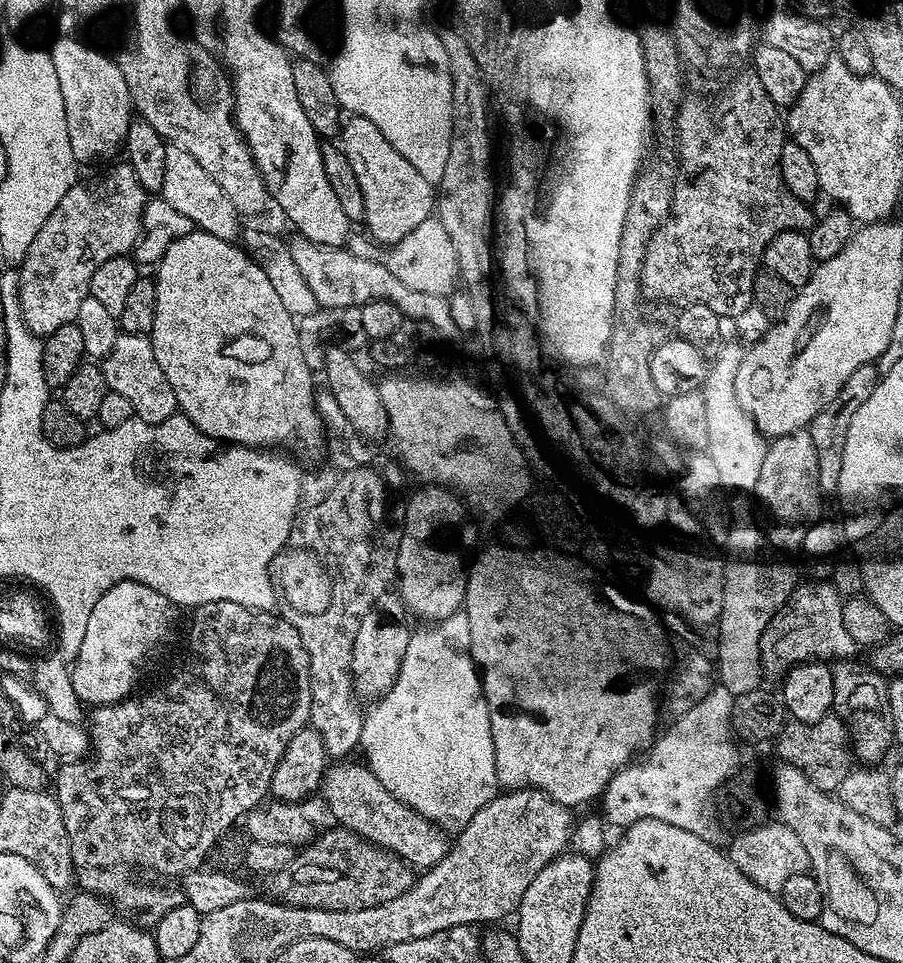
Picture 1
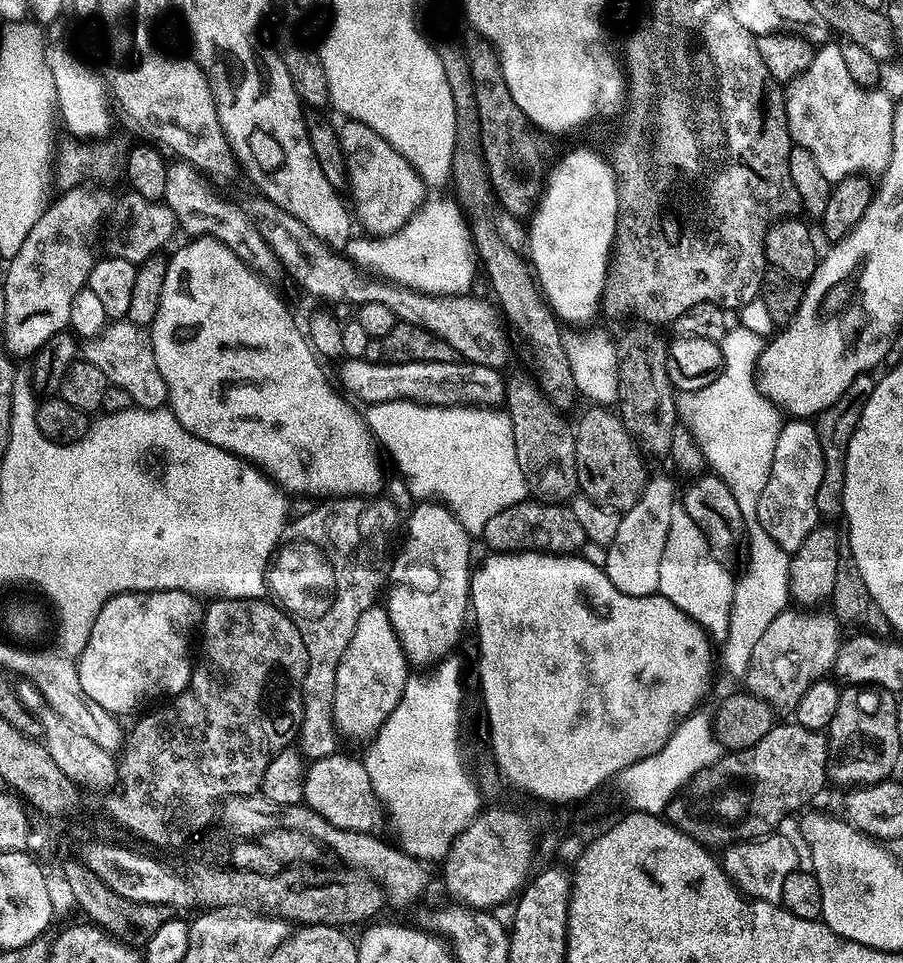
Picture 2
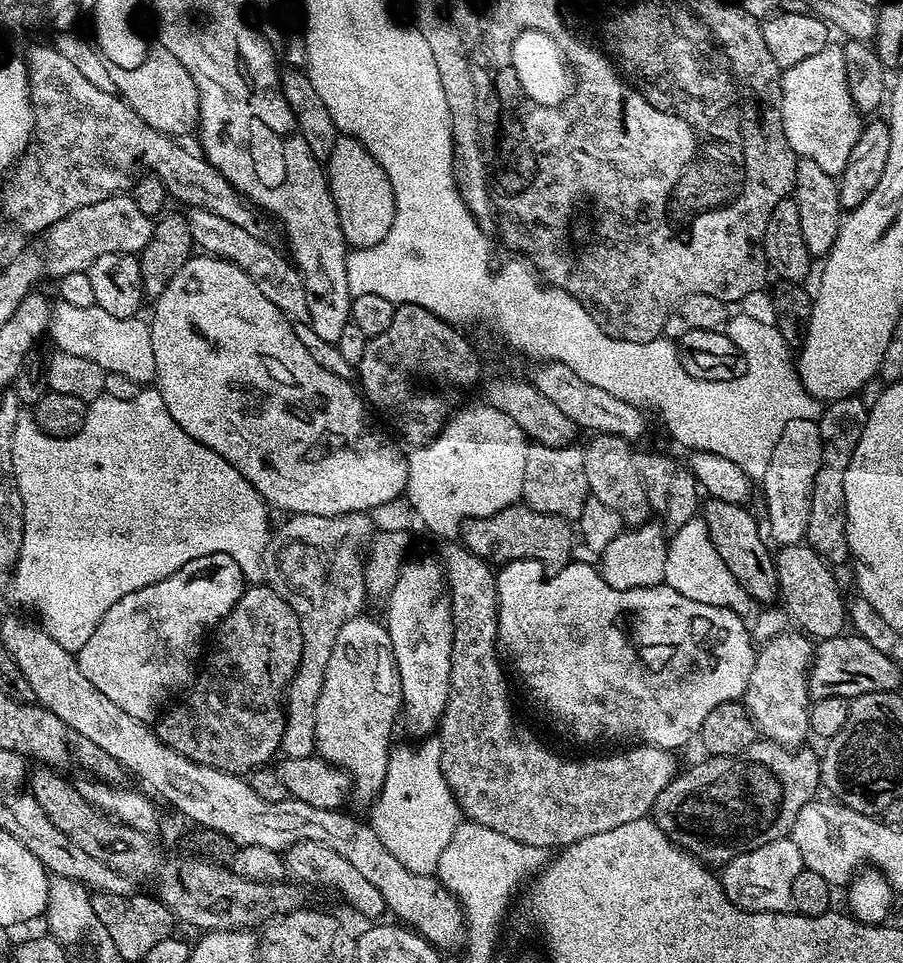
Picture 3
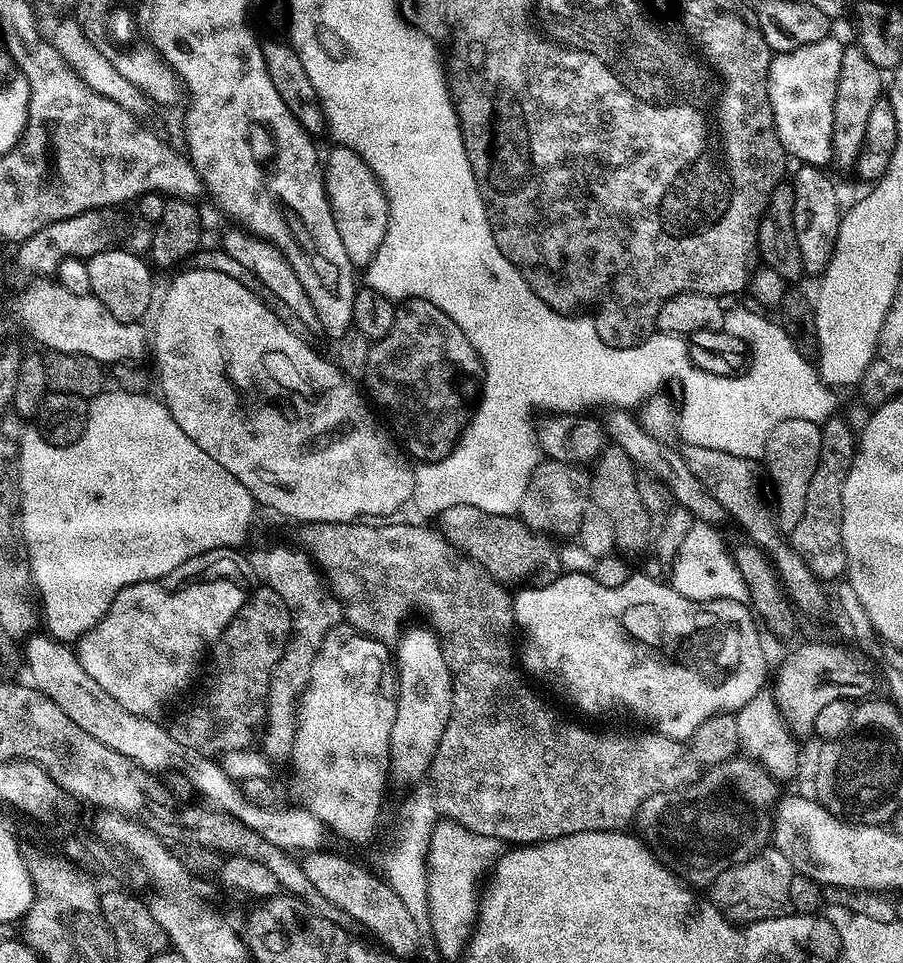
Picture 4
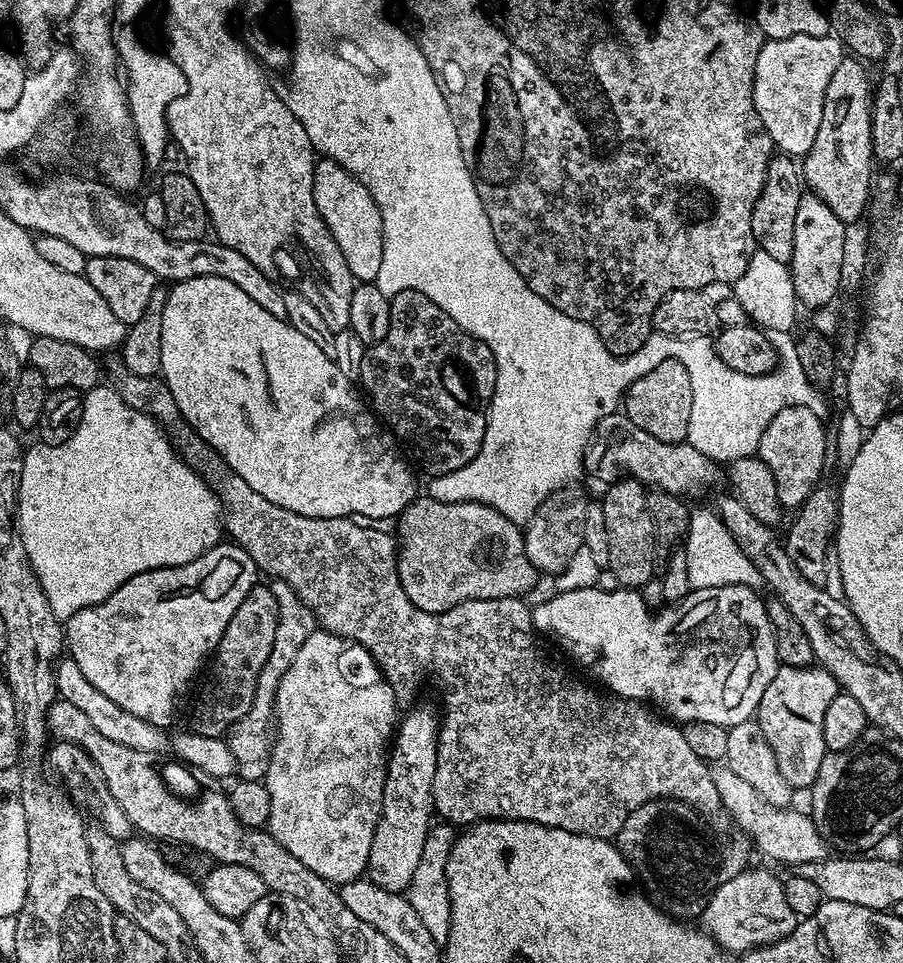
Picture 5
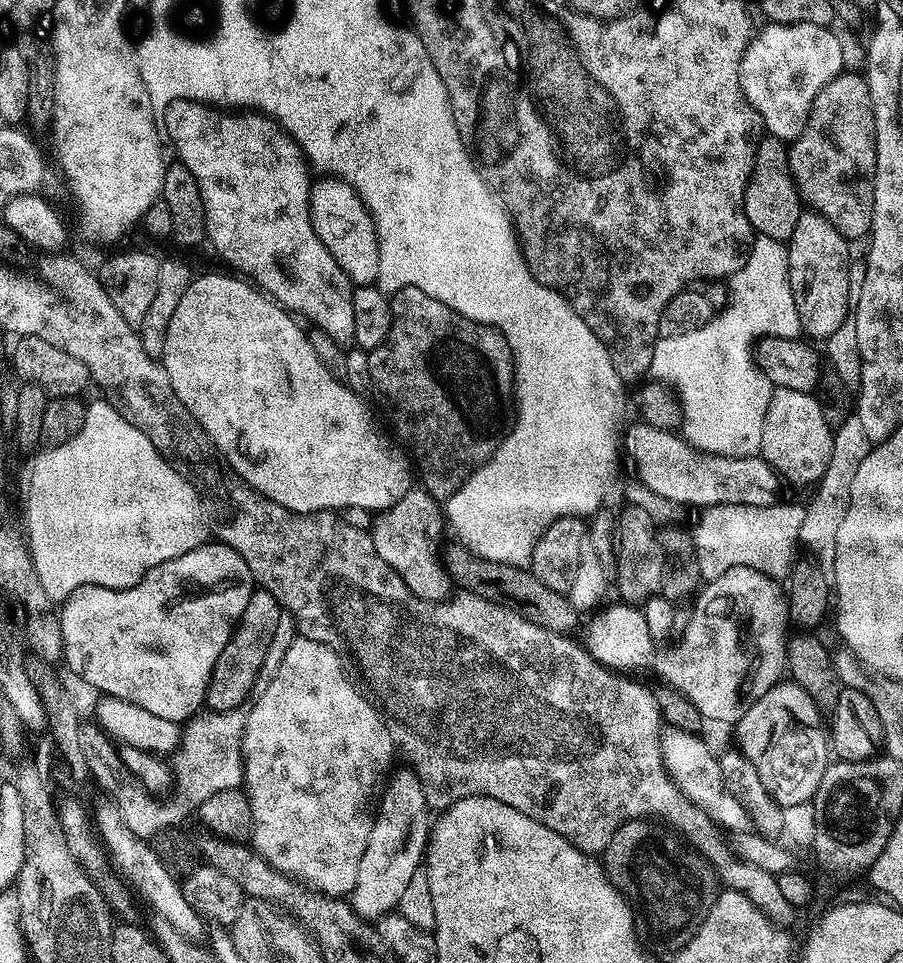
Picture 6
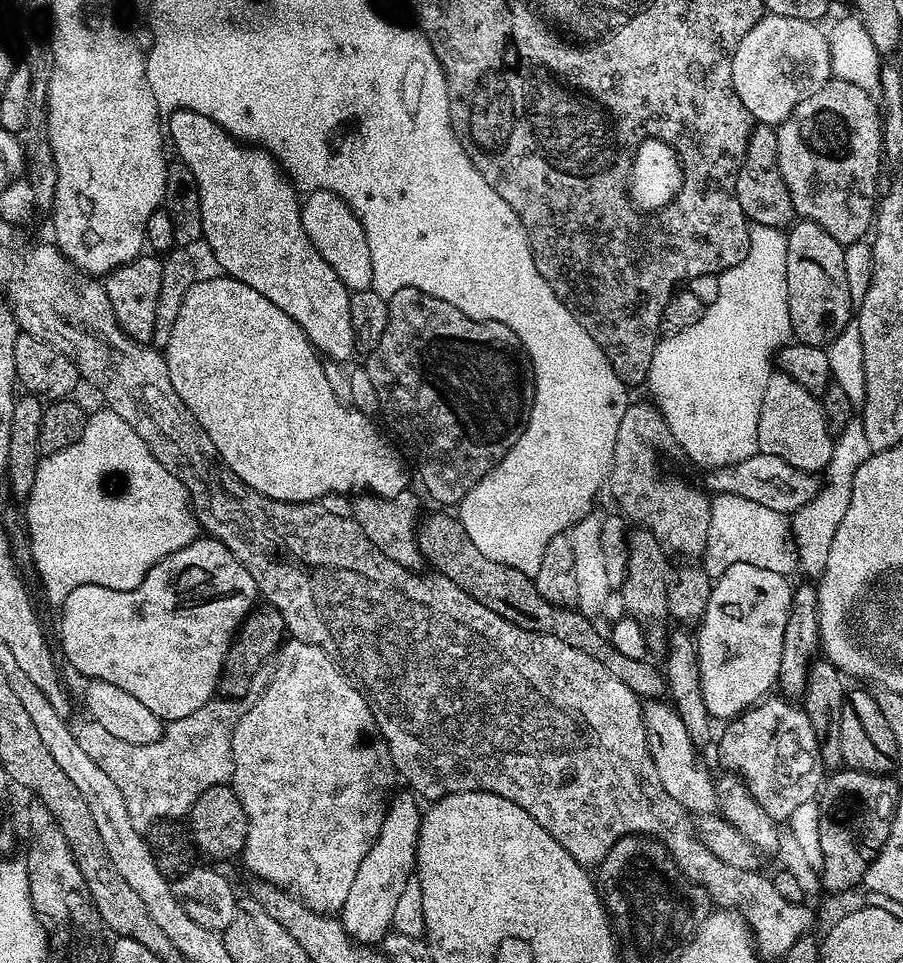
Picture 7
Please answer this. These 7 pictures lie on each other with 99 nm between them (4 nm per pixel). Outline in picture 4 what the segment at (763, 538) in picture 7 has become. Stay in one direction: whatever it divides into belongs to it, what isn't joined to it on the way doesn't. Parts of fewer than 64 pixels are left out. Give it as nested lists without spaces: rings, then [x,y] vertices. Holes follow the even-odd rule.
[[[694,523],[683,541],[677,560],[670,567],[672,589],[691,600],[733,600],[748,604],[748,587],[738,574],[735,555],[724,545],[717,529],[711,524]]]

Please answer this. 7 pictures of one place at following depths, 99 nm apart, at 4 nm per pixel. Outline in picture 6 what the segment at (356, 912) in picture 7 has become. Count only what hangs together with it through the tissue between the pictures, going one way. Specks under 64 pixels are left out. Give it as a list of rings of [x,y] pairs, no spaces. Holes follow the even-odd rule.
[[[411,766],[397,767],[389,775],[383,792],[380,794],[378,807],[376,809],[376,820],[372,823],[370,839],[366,841],[366,850],[362,853],[362,863],[358,866],[358,882],[350,894],[352,908],[359,916],[363,916],[369,922],[375,922],[381,916],[399,909],[402,902],[402,893],[406,890],[410,878],[422,866],[428,847],[430,835],[430,809],[426,802],[426,794],[422,788],[422,782],[415,769]]]

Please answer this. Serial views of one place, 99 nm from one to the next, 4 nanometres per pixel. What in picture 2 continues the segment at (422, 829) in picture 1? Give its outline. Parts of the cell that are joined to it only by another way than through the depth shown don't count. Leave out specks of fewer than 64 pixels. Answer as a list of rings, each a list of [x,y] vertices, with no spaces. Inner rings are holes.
[[[343,752],[309,763],[305,769],[303,794],[303,801],[309,808],[314,809],[320,817],[326,818],[331,825],[338,826],[339,829],[373,831],[376,818],[380,816],[378,801],[373,794],[370,776],[363,761]]]

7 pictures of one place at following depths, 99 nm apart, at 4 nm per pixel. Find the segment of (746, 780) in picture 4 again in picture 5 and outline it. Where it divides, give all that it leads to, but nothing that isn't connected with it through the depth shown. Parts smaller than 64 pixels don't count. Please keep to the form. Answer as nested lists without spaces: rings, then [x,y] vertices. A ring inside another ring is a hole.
[[[651,800],[642,806],[638,806],[638,810],[634,810],[628,815],[626,822],[622,822],[622,830],[618,830],[618,834],[614,838],[616,849],[622,853],[624,861],[632,867],[632,871],[638,877],[639,883],[640,880],[644,883],[642,888],[648,899],[651,900],[657,908],[662,909],[663,912],[667,912],[669,916],[681,922],[695,921],[695,916],[696,919],[703,917],[704,907],[710,902],[710,898],[714,894],[714,890],[718,887],[718,885],[746,871],[750,864],[748,859],[750,859],[751,856],[754,856],[754,845],[745,833],[739,830],[732,830],[732,833],[730,833],[729,836],[719,836],[718,833],[711,832],[707,826],[709,827],[695,808],[690,807],[688,804],[683,804],[681,800]]]

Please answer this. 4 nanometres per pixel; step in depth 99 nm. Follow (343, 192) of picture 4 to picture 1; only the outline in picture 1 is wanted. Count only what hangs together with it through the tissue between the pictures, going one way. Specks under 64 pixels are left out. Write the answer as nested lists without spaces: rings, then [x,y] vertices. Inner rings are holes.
[[[352,114],[343,121],[338,145],[349,158],[362,196],[365,198],[365,223],[368,232],[383,246],[402,242],[410,230],[422,226],[433,215],[437,207],[437,193],[433,181],[422,178],[418,170],[388,141],[384,129],[370,118]]]

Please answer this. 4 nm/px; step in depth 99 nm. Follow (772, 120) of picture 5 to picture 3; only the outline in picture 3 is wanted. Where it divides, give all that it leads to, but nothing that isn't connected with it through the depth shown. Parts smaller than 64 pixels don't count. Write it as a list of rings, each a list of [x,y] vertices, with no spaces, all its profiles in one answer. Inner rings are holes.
[[[843,47],[823,48],[818,54],[798,62],[798,66],[783,69],[780,85],[780,121],[797,157],[818,162],[826,174],[839,177],[850,158],[850,150],[854,150],[854,142],[858,142],[862,127],[861,113],[857,112],[850,98]]]

